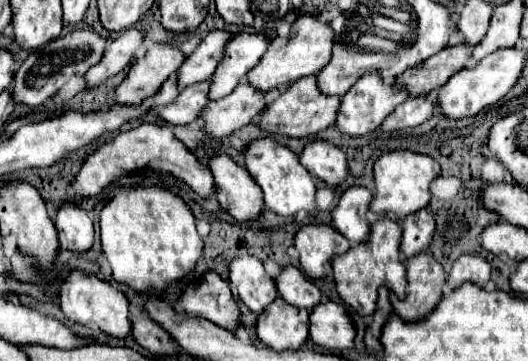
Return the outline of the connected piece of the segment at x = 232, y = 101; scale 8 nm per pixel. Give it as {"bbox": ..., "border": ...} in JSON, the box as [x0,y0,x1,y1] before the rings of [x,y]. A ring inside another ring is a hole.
{"bbox":[201,81,269,139],"border":[[[245,81],[239,83],[231,95],[211,101],[203,109],[201,119],[205,121],[205,133],[213,139],[229,137],[233,131],[249,125],[265,109],[267,99],[269,93],[259,93]]]}

